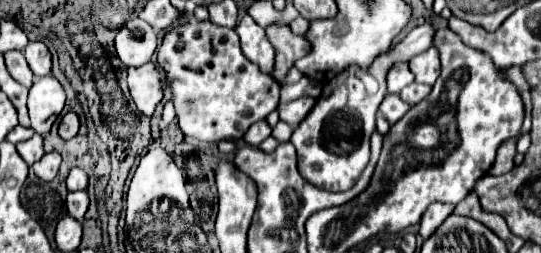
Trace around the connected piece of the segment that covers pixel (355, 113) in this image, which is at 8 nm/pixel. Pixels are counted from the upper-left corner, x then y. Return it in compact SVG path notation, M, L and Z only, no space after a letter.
M424 24L406 34L406 38L392 50L386 50L366 70L348 66L342 74L334 76L316 100L314 110L298 124L290 142L298 154L300 174L314 186L330 192L346 192L358 180L358 174L370 160L370 134L376 130L376 112L386 96L386 74L390 66L408 62L432 46L434 28Z

